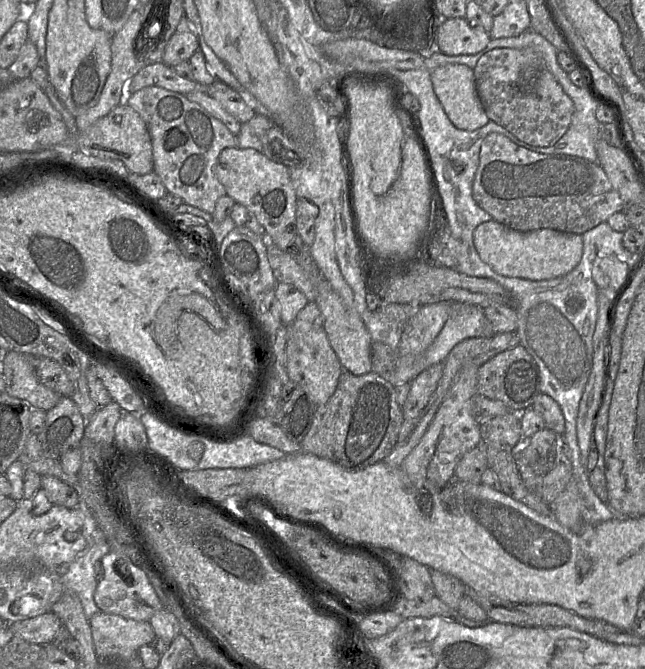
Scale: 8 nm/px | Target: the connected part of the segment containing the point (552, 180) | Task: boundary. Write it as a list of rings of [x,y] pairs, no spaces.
[[[490,133],[481,144],[472,194],[493,220],[521,232],[553,229],[582,235],[627,208],[598,162],[535,153],[498,133]]]

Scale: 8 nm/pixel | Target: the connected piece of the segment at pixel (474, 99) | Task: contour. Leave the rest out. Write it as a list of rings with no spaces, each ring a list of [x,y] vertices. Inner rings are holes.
[[[448,64],[431,71],[434,92],[453,125],[474,131],[489,118],[476,91],[474,71],[462,64]]]

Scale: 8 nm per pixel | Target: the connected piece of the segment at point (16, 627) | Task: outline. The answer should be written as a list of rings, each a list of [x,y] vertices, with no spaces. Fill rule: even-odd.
[[[53,612],[22,621],[7,623],[14,636],[21,637],[27,642],[46,645],[53,641],[63,627],[61,620]]]

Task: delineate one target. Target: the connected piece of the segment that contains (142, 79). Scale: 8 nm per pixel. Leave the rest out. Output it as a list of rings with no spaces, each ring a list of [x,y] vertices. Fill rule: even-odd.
[[[163,62],[142,67],[127,84],[126,95],[131,95],[145,87],[157,86],[183,95],[194,91],[206,91],[207,86],[194,80],[187,80],[175,73]]]

